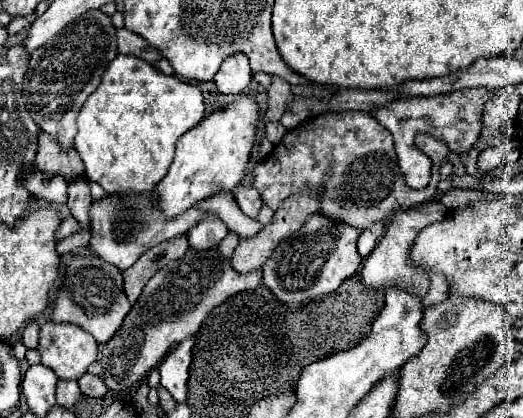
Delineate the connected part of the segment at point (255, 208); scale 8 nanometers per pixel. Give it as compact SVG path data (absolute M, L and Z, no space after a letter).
M239 186L235 190L235 200L239 204L239 208L249 216L249 218L257 218L259 210L261 210L261 196L253 186Z

